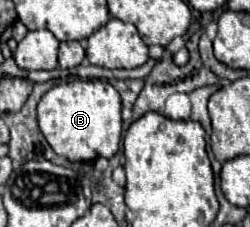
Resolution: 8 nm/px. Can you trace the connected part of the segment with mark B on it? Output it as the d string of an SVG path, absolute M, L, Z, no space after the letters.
M74 80L68 84L58 84L50 88L38 102L38 126L52 146L52 150L72 162L90 162L98 156L112 158L120 148L122 116L120 116L120 94L110 82L104 80Z

